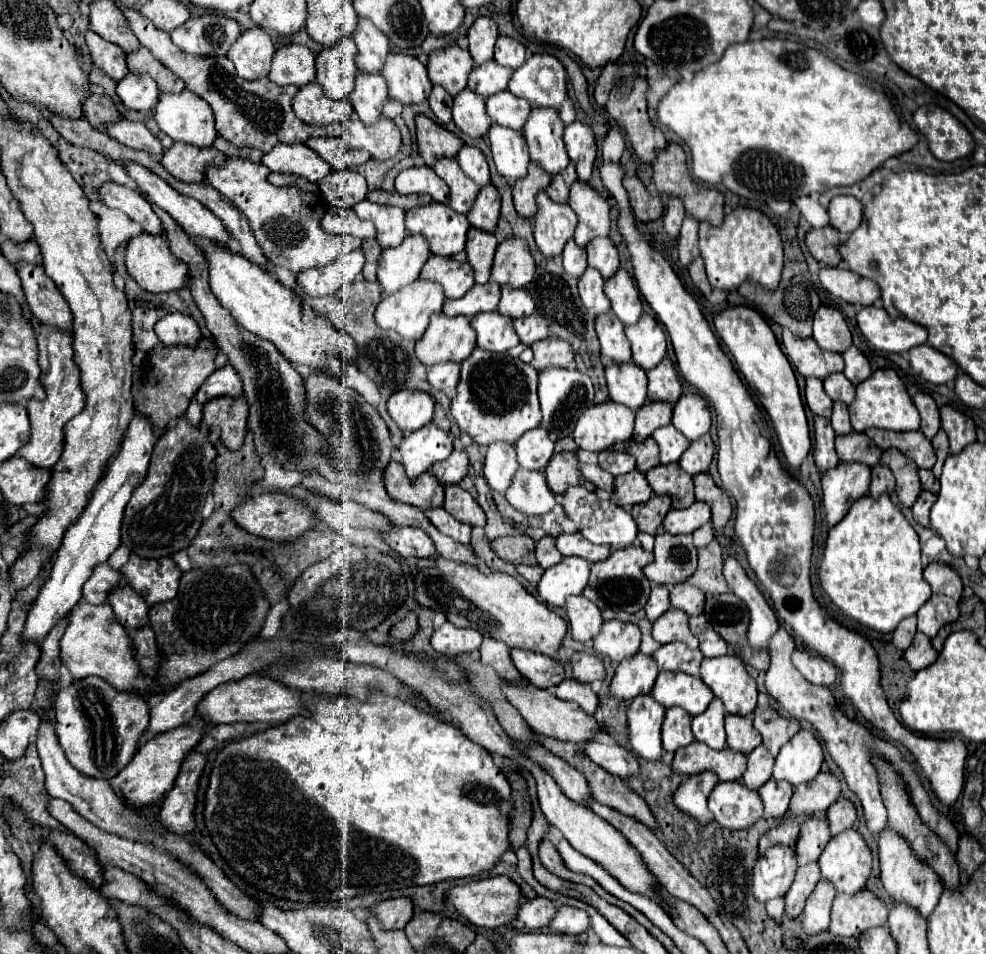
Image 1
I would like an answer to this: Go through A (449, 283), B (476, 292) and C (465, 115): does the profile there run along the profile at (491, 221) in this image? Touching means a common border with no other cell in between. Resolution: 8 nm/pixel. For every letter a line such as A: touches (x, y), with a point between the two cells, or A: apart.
A: apart
B: apart
C: apart

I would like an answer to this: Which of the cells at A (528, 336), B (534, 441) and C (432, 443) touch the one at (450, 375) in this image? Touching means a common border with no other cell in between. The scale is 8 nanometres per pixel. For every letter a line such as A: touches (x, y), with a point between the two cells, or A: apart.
A: apart
B: apart
C: apart

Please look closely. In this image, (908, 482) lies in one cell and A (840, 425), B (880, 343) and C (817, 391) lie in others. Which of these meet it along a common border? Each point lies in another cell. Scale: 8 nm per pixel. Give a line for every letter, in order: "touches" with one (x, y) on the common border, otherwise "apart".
A: apart
B: apart
C: apart

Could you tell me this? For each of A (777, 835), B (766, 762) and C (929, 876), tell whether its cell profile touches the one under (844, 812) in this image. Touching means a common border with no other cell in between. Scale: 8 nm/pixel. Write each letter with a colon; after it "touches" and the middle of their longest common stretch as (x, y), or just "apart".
A: apart
B: apart
C: apart

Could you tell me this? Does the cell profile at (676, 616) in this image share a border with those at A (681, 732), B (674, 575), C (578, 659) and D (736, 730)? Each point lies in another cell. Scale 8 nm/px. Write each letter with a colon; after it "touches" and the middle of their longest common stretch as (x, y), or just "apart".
A: apart
B: apart
C: apart
D: apart

